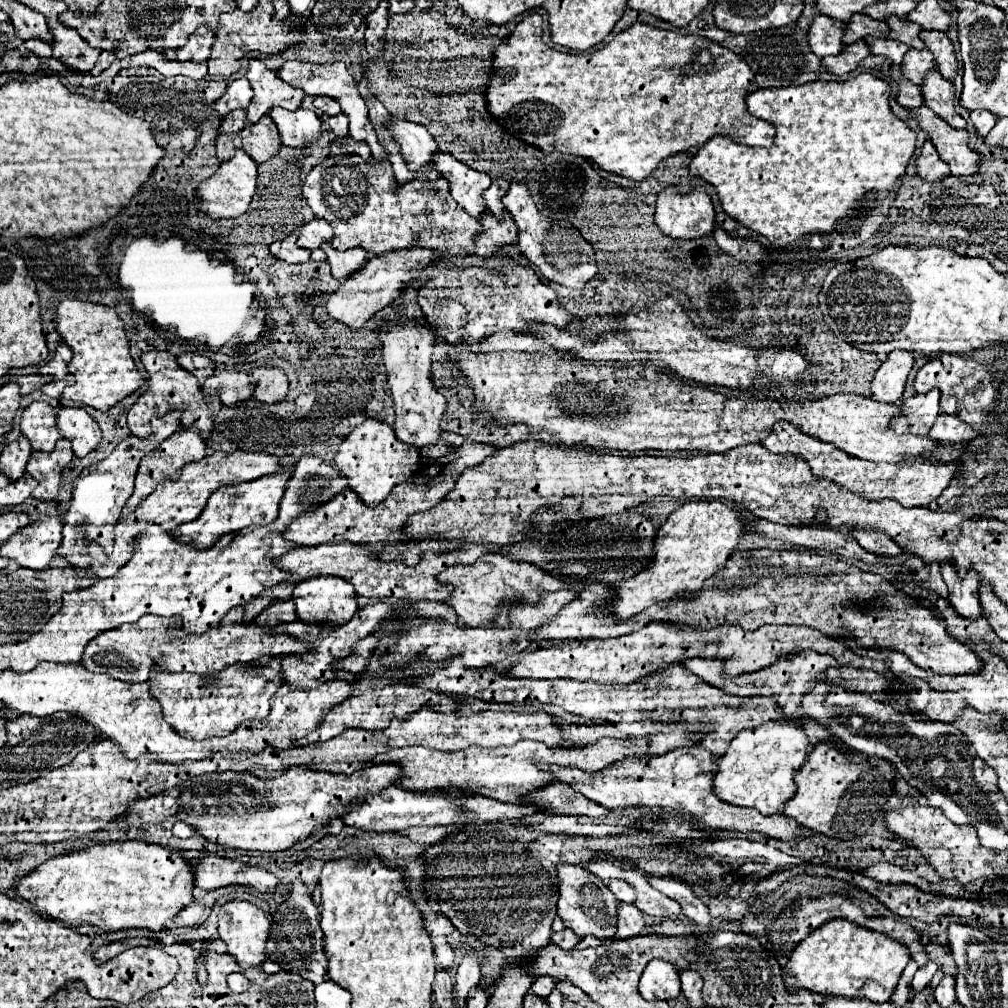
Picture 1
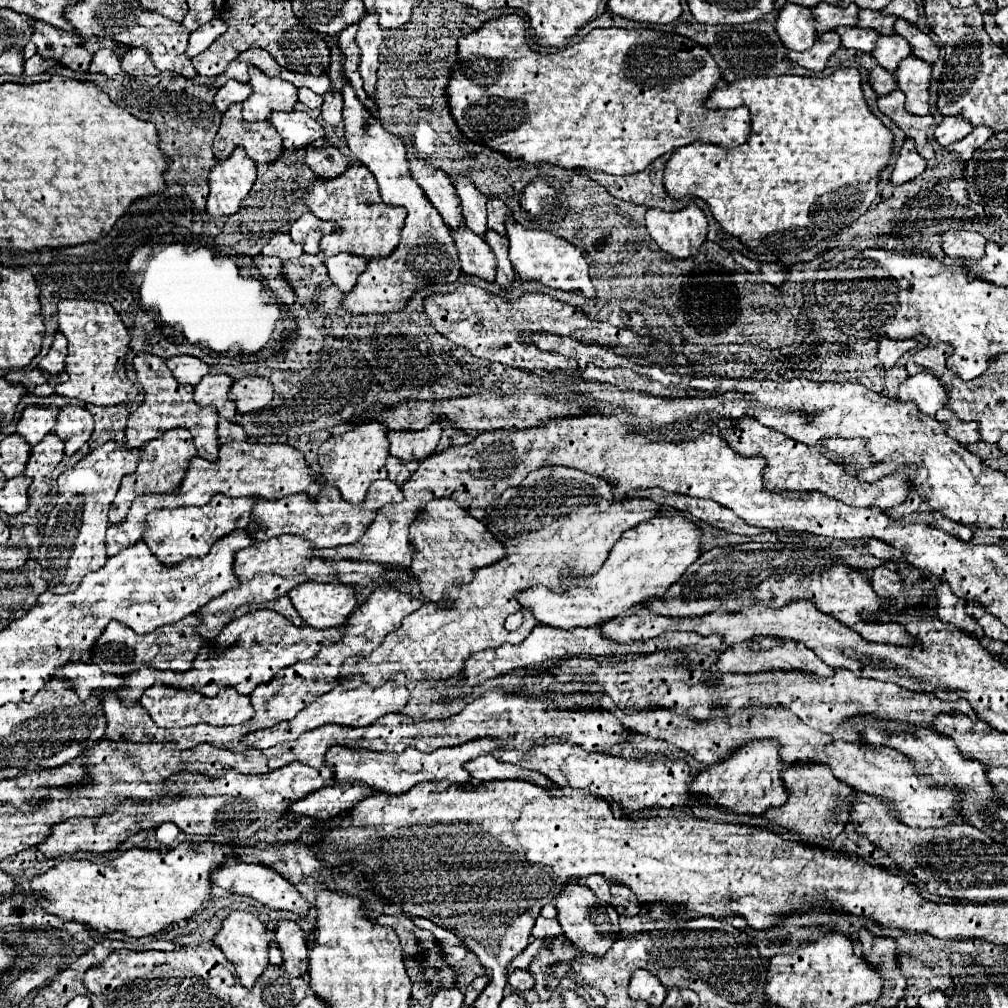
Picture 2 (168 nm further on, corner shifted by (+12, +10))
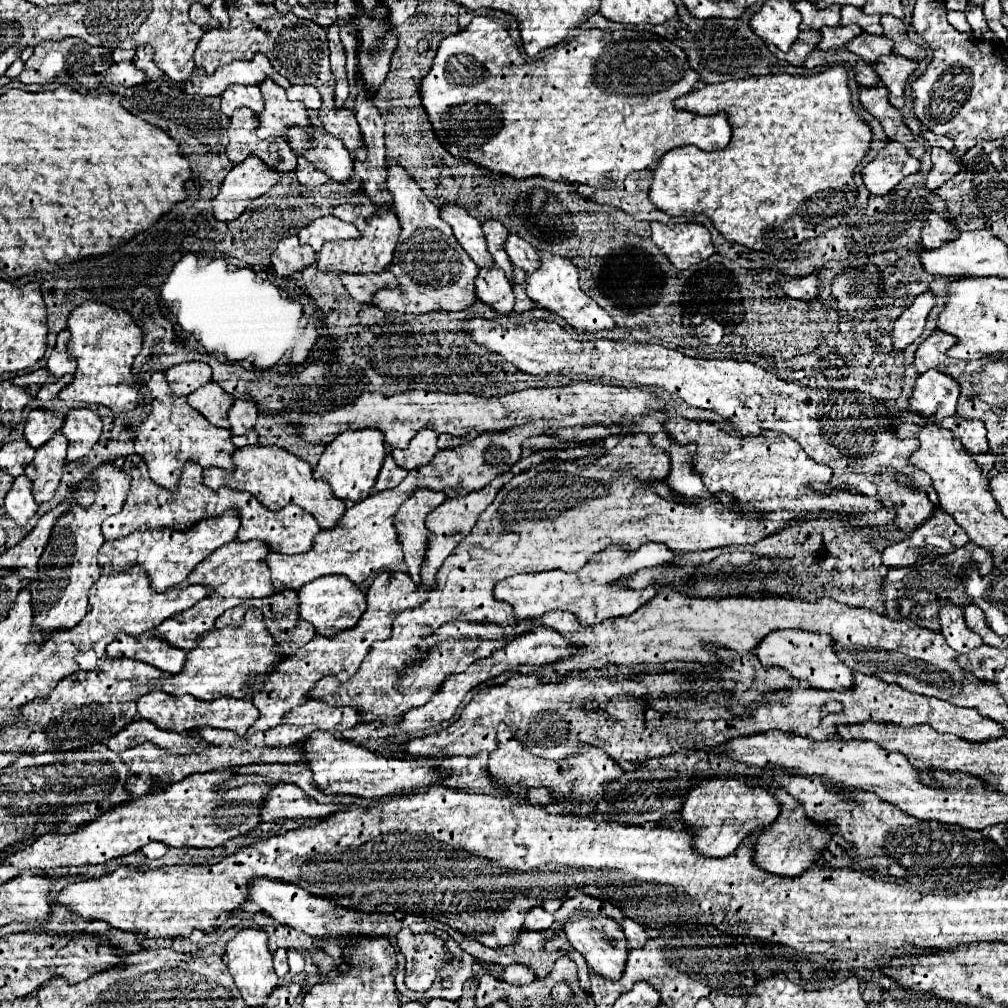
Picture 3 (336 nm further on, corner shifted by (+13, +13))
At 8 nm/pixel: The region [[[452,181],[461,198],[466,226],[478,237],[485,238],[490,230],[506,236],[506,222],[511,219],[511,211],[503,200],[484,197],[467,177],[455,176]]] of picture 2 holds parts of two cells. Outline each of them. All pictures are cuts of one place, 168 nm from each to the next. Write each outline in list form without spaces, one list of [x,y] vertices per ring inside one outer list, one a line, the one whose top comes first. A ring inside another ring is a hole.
[[[464,176],[452,178],[452,184],[461,198],[461,207],[464,213],[465,224],[475,235],[485,238],[488,229],[487,201],[481,191]]]
[[[488,198],[487,201],[488,229],[495,231],[501,237],[506,236],[506,222],[511,219],[511,211],[503,200]]]

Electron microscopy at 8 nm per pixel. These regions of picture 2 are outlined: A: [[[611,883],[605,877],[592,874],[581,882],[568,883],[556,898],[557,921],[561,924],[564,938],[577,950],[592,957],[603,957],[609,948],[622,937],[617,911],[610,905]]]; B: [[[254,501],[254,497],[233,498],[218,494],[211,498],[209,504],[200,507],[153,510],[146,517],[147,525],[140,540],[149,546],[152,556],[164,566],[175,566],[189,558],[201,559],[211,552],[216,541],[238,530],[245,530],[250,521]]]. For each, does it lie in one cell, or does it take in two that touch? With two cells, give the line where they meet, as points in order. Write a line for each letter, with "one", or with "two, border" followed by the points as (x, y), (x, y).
A: two, border (580, 882), (602, 904), (609, 904)
B: one

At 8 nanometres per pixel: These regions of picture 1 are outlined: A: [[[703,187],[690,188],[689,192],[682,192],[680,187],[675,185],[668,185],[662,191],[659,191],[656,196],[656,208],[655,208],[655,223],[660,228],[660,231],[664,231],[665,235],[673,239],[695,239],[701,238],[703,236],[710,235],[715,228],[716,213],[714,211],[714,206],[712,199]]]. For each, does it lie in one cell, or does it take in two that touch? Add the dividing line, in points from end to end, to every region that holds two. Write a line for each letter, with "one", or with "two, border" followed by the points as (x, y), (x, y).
A: one

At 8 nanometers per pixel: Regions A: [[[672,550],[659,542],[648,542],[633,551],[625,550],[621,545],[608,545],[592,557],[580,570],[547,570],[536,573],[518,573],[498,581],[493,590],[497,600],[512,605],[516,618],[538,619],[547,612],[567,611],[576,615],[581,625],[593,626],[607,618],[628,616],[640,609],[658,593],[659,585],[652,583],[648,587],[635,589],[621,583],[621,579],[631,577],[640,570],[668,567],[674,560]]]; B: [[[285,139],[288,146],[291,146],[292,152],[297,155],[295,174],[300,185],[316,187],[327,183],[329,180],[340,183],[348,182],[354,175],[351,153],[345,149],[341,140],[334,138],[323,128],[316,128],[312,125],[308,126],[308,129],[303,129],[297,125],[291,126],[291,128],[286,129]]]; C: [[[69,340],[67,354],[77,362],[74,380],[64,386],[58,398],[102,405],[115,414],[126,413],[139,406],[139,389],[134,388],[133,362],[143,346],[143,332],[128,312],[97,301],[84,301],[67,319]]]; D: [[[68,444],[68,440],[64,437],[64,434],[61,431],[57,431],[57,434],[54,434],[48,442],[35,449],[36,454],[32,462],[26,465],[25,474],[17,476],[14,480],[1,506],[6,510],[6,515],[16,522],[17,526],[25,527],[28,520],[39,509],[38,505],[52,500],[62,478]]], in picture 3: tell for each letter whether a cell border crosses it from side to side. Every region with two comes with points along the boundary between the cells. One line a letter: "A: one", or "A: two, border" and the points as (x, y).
A: one
B: two, border (297, 156), (303, 155), (319, 169), (322, 169), (331, 179)
C: one
D: two, border (24, 475), (30, 480), (32, 497), (39, 504)

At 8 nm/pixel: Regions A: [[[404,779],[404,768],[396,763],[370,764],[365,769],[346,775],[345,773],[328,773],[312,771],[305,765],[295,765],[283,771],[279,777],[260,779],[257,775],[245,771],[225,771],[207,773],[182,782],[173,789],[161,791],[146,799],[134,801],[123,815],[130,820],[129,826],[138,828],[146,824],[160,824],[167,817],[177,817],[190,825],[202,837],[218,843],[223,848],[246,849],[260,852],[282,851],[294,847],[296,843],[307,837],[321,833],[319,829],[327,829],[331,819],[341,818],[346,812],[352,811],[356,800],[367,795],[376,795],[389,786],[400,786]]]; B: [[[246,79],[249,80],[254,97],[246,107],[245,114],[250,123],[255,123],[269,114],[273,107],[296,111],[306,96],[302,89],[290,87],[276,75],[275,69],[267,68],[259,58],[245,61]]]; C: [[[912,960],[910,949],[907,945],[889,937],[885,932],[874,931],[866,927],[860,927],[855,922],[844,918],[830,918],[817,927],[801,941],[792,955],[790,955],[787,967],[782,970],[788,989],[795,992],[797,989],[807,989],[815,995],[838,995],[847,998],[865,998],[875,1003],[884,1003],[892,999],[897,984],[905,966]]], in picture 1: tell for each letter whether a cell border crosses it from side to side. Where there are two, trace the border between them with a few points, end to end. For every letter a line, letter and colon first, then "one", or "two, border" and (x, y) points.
A: one
B: one
C: one

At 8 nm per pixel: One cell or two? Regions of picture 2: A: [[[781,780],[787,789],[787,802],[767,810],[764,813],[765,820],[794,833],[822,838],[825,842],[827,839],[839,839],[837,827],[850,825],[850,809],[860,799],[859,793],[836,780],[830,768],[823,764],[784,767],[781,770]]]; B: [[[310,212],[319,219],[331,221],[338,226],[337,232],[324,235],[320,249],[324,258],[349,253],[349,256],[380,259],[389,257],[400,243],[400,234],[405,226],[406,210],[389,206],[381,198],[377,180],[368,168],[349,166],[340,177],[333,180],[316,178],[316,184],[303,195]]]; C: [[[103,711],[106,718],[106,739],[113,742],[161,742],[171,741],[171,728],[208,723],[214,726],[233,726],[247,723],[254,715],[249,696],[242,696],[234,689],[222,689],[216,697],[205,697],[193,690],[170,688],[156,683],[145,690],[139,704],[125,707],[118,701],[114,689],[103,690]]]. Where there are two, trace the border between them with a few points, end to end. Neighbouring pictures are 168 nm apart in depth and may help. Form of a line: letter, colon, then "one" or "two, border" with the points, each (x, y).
A: one
B: one
C: two, border (139, 704), (159, 727), (166, 729)

